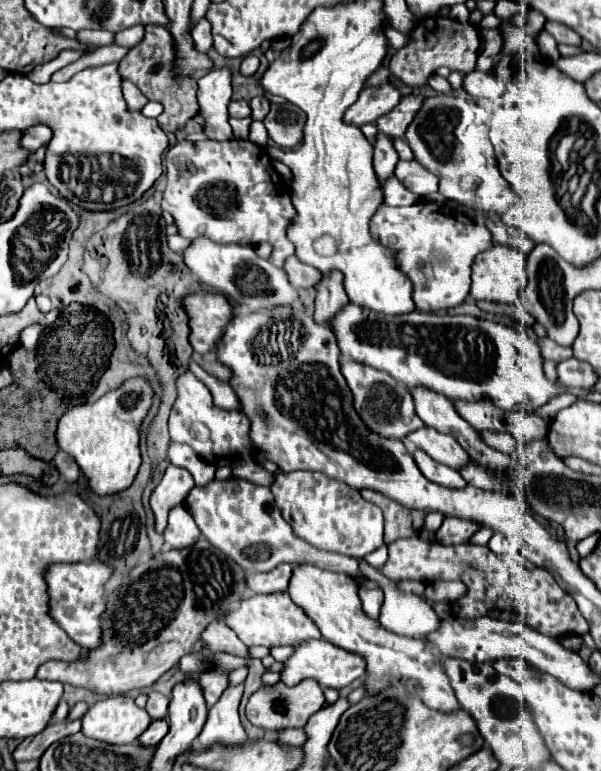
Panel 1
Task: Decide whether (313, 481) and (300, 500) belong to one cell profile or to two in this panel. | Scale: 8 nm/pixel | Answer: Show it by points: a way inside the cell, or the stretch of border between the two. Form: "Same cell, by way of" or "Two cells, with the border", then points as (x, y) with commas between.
Same cell, by way of (302, 488)

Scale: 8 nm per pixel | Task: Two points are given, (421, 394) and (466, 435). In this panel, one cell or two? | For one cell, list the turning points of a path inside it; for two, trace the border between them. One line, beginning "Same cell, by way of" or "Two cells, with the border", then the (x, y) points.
Same cell, by way of (442, 408)

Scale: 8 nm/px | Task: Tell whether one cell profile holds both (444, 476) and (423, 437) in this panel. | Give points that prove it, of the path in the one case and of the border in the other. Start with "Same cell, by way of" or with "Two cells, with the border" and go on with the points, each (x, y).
Two cells, with the border (412, 450), (422, 450), (433, 460), (445, 464), (445, 466), (458, 469)

